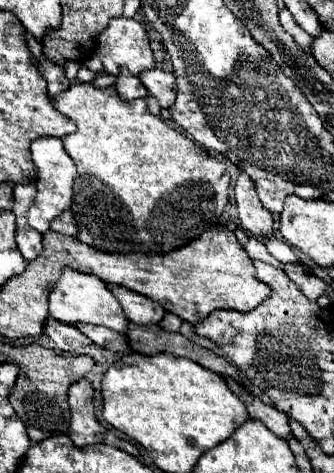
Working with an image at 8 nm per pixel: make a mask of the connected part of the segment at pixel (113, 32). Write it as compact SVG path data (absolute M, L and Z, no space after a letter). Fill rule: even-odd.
M126 17L110 19L108 27L98 37L96 55L110 75L118 75L122 67L132 75L140 75L156 65L146 29L136 19Z

